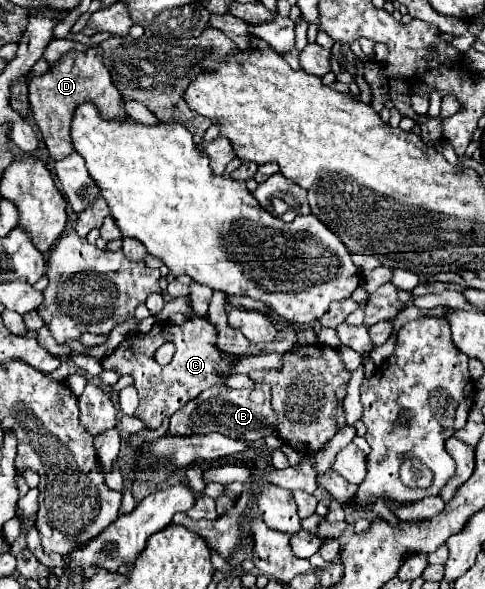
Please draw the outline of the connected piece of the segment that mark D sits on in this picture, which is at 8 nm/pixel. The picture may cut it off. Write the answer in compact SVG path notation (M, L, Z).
M88 49L86 53L70 51L68 57L64 57L56 65L52 65L46 75L32 77L28 81L28 91L30 91L30 109L34 115L34 121L42 133L42 139L54 161L66 159L70 153L74 153L74 145L70 139L70 127L72 127L74 111L78 105L82 105L82 103L96 105L100 117L106 121L130 119L130 115L124 109L124 97L114 87L112 77L102 63L100 49Z

